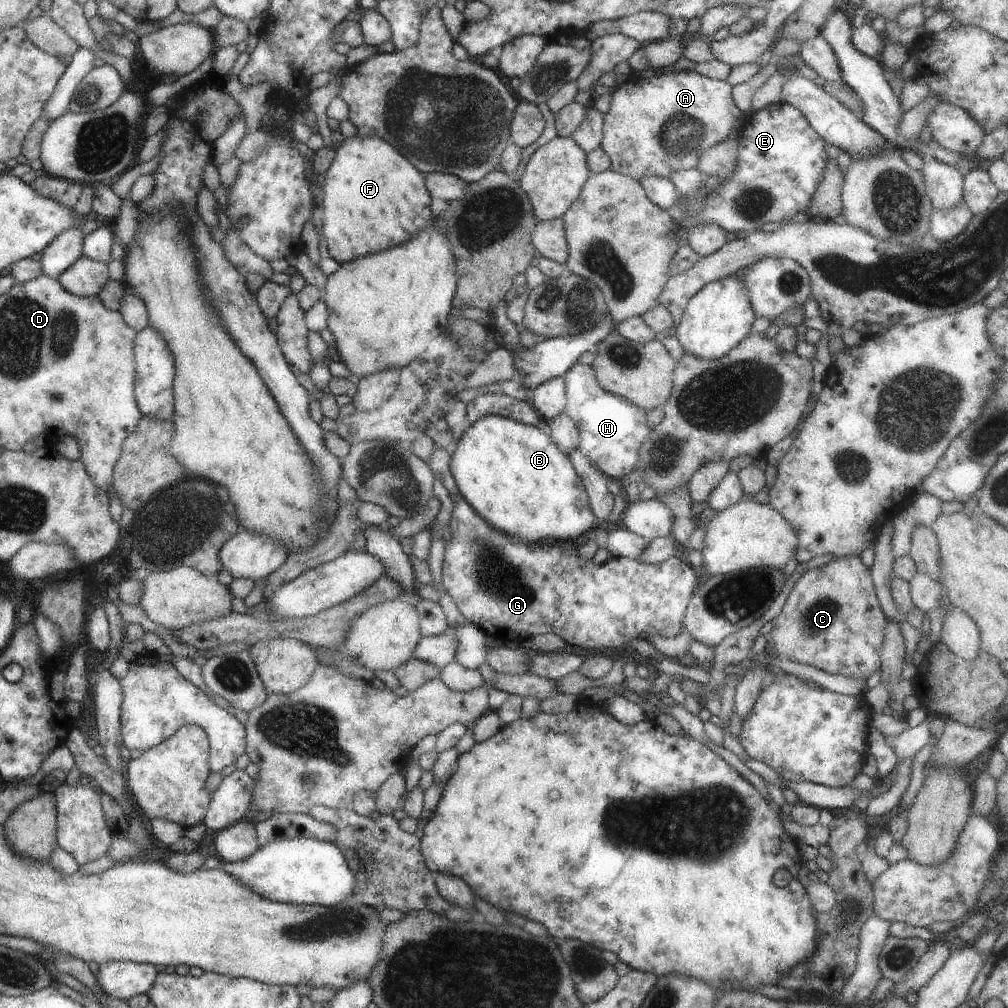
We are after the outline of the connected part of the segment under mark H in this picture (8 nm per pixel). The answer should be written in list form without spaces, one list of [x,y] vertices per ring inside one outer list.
[[[573,363],[564,378],[566,403],[562,410],[579,429],[577,450],[607,477],[620,479],[638,462],[638,448],[649,428],[645,411],[623,397],[605,392],[594,377],[591,365]]]

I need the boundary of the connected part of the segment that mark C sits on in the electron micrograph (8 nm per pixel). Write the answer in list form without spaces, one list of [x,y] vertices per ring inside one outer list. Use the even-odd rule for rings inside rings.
[[[845,555],[827,562],[823,566],[804,571],[793,584],[781,608],[773,618],[771,631],[765,635],[764,653],[778,660],[789,659],[799,664],[809,664],[817,670],[841,676],[859,677],[867,680],[880,668],[880,648],[884,639],[886,618],[880,609],[874,586],[870,579],[870,569],[863,566],[859,556]]]

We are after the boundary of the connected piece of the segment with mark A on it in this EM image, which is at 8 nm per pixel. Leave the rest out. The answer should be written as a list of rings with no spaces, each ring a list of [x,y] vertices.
[[[680,70],[675,72],[667,71],[666,73],[659,73],[657,75],[652,73],[641,75],[633,74],[626,78],[624,81],[619,83],[617,88],[615,88],[610,94],[611,100],[609,109],[603,115],[602,137],[599,148],[605,152],[609,159],[609,169],[613,172],[619,173],[620,175],[631,177],[636,181],[639,181],[646,176],[667,179],[672,172],[693,169],[702,153],[704,153],[708,148],[715,146],[718,142],[724,141],[727,138],[727,134],[731,132],[731,129],[736,126],[736,123],[739,120],[741,120],[739,117],[741,112],[737,106],[735,106],[730,95],[731,87],[732,86],[729,85],[727,81],[705,78],[691,70]]]

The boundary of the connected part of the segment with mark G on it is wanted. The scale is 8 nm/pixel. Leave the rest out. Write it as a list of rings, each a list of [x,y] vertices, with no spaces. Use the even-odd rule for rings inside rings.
[[[461,496],[452,499],[453,509],[451,516],[445,526],[449,533],[449,538],[444,543],[443,560],[441,562],[441,592],[447,593],[455,603],[457,610],[466,618],[467,622],[480,628],[485,635],[513,641],[519,645],[524,637],[533,636],[541,633],[551,633],[559,636],[566,644],[581,646],[587,650],[597,650],[597,648],[623,648],[628,646],[634,638],[639,640],[648,640],[650,636],[664,636],[671,638],[677,636],[682,631],[682,616],[687,603],[696,587],[695,576],[692,567],[685,561],[681,555],[673,555],[658,563],[645,564],[635,559],[627,557],[610,557],[601,564],[595,564],[590,560],[579,561],[576,556],[576,550],[571,549],[564,543],[558,549],[548,546],[546,550],[539,550],[536,545],[521,544],[516,539],[511,539],[505,533],[498,531],[487,524],[474,510],[461,498]]]

